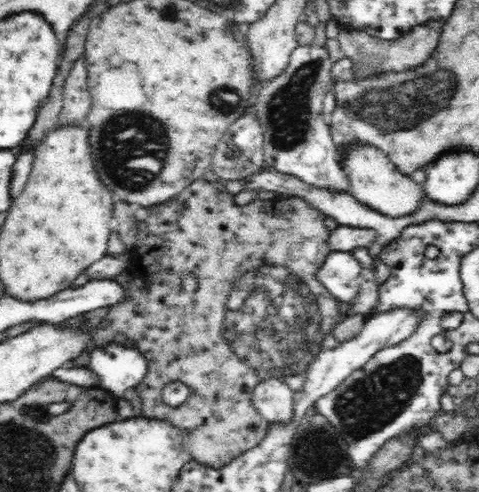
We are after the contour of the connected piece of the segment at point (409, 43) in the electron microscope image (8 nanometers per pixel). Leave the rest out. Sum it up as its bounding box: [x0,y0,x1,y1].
[337,20,447,80]

